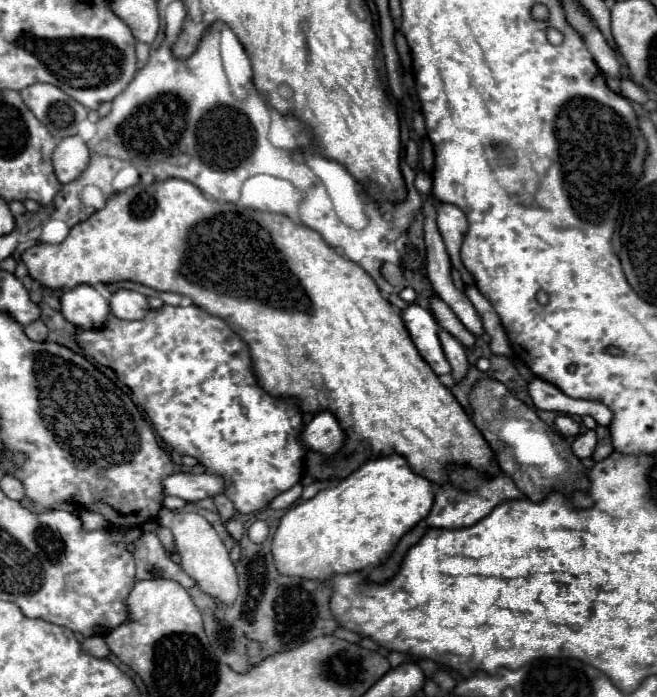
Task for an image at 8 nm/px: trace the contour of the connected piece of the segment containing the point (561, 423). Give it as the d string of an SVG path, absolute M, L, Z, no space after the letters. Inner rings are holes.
M558 415L556 417L556 429L564 437L576 437L580 433L580 423L576 423L570 415Z

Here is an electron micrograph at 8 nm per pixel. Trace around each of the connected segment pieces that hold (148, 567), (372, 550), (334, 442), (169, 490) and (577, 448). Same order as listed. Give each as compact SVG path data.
M142 533L134 543L134 559L136 559L136 579L154 579L154 577L170 577L182 583L182 587L192 589L196 583L186 575L176 563L172 563L158 539L156 533Z
M388 455L364 463L360 469L344 477L338 485L318 491L312 499L288 509L280 519L278 531L272 539L272 553L282 575L298 575L304 579L326 581L336 573L364 571L370 565L380 565L418 521L426 519L434 503L432 483L414 473L402 455Z
M330 411L318 413L302 431L302 441L306 449L320 451L326 457L338 453L344 445L344 433L338 419Z
M170 473L166 479L162 479L164 495L174 495L184 499L186 503L200 501L204 497L214 497L218 493L224 493L224 483L220 477L202 473L202 475L192 475L192 473Z
M586 431L582 435L578 435L572 443L572 451L578 459L586 459L594 453L594 447L596 447L596 431Z

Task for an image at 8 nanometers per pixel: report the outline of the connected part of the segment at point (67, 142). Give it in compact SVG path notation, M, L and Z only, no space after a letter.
M80 137L62 139L52 155L54 173L60 183L74 181L88 167L88 147Z

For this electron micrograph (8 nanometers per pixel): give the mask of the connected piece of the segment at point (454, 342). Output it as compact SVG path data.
M446 329L438 331L438 339L442 343L444 355L452 365L452 377L456 381L462 381L466 371L468 371L468 359L466 359L466 349L460 345L458 339L454 339Z

